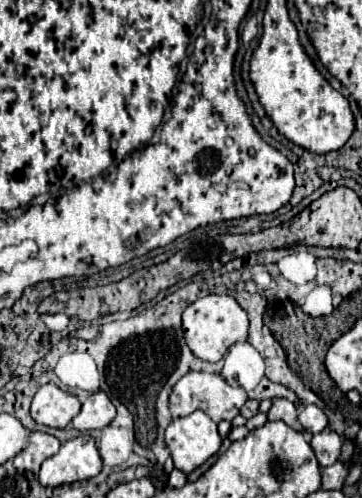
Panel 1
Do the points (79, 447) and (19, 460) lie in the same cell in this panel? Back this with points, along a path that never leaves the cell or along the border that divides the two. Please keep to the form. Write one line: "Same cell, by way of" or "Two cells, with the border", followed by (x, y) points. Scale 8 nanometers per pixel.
Two cells, with the border (39, 473), (41, 466), (43, 465), (43, 462), (55, 456), (55, 454), (59, 452), (61, 444)

